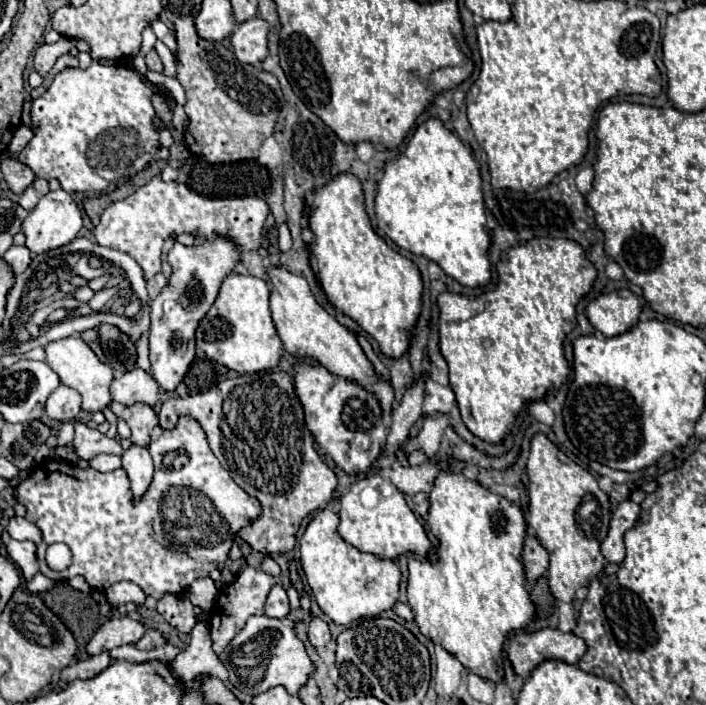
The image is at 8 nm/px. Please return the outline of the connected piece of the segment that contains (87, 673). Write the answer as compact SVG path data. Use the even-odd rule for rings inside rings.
M103 652L103 654L99 654L99 656L91 656L91 658L87 658L87 660L83 660L83 662L77 662L77 664L73 664L73 666L63 668L59 680L61 680L63 686L69 684L69 682L73 682L73 680L79 680L79 678L81 678L81 680L87 680L87 678L97 676L97 674L99 674L101 670L105 670L109 664L111 664L111 658L109 658L107 652Z

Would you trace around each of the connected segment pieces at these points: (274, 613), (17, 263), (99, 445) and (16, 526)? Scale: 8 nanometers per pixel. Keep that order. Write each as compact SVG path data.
M275 584L265 602L265 616L269 618L285 618L289 614L289 598L283 586Z
M11 246L3 258L11 264L15 274L21 274L27 270L27 266L31 262L31 250L27 246Z
M75 422L75 438L73 438L73 446L75 446L75 452L85 458L85 460L91 460L93 456L97 454L117 454L121 456L123 454L123 448L119 446L117 440L101 434L99 430L93 430L89 428L87 424L83 422Z
M15 516L15 518L9 520L7 532L9 532L9 536L15 538L15 540L31 540L31 542L35 542L35 544L41 542L41 532L39 532L39 528L37 528L35 524L31 524L29 520L19 518L19 516Z

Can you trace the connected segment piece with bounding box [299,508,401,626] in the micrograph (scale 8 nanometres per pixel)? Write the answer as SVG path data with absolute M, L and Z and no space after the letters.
M325 508L307 526L299 540L301 564L311 588L311 596L317 600L319 608L335 624L349 624L357 618L379 616L381 612L393 608L399 598L399 566L393 560L379 560L373 554L363 554L351 544L347 544L339 532L337 512Z

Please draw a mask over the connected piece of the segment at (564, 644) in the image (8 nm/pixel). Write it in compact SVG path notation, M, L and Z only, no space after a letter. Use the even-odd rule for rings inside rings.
M543 628L537 632L513 634L507 642L507 656L515 672L523 678L545 660L561 660L567 664L577 664L587 652L587 644L575 634L563 634L553 628Z

